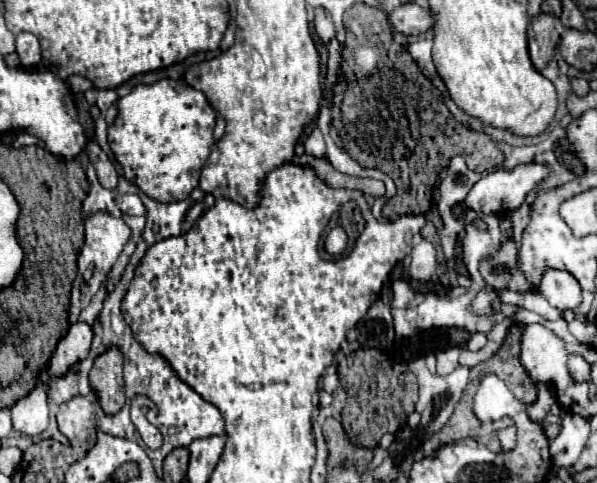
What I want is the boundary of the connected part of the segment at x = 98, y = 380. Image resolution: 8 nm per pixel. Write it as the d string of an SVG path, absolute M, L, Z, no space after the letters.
M116 348L106 350L94 360L90 370L90 386L96 392L106 416L114 416L124 406L124 382L122 382L122 354Z

